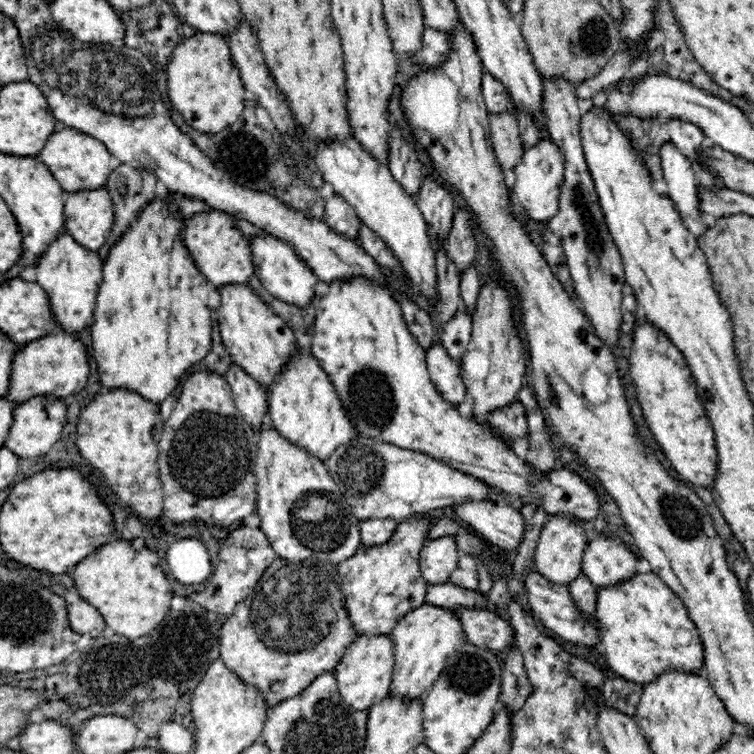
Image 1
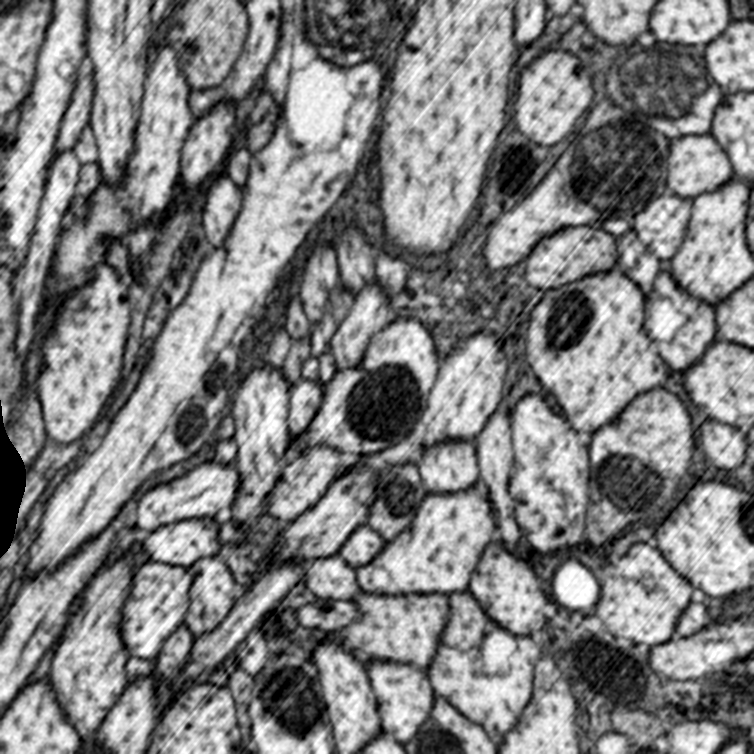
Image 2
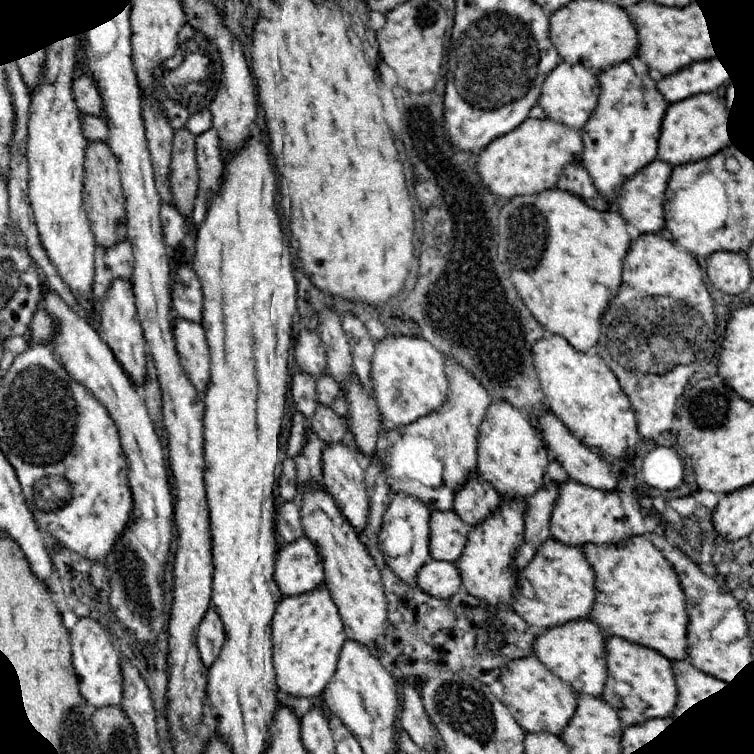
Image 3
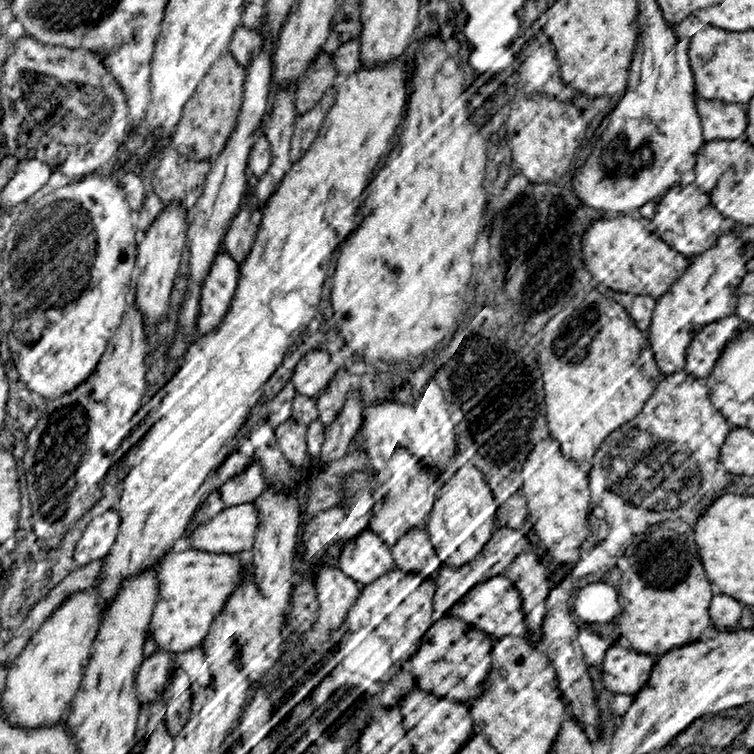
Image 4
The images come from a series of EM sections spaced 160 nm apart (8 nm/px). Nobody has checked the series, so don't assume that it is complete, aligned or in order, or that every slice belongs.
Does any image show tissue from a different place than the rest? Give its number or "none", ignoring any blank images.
none

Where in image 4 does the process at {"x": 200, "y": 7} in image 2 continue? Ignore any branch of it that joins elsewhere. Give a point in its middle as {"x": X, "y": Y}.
{"x": 208, "y": 118}

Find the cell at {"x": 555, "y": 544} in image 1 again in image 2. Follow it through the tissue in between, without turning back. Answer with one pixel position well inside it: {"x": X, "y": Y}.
{"x": 214, "y": 590}

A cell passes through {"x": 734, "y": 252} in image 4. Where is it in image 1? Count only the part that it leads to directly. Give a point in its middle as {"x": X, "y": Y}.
{"x": 35, "y": 197}

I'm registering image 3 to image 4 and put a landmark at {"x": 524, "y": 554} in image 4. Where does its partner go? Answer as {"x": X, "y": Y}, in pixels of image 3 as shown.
{"x": 585, "y": 469}

